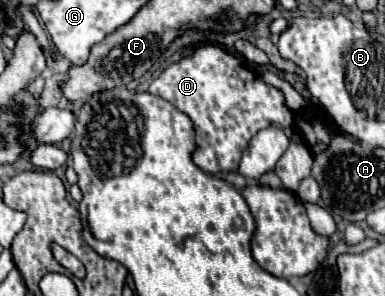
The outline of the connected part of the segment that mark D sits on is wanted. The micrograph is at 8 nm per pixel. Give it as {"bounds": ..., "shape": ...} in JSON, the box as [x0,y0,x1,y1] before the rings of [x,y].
{"bounds":[148,45,334,175],"shape":[[[216,45],[198,47],[190,59],[182,59],[170,65],[160,77],[150,83],[148,91],[166,99],[180,113],[190,117],[196,131],[196,149],[192,153],[192,159],[202,171],[210,175],[236,171],[248,141],[260,129],[266,129],[270,125],[292,127],[300,131],[304,143],[314,153],[324,151],[334,135],[332,127],[328,123],[324,125],[322,115],[312,109],[304,113],[292,113],[284,105],[284,97],[278,89],[266,85],[248,67],[244,67],[236,55]]]}

